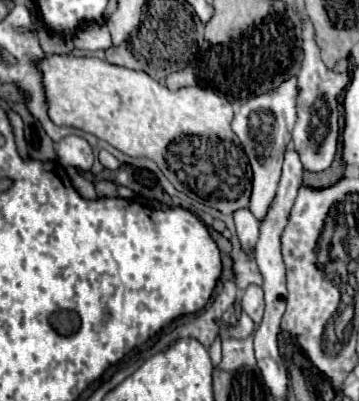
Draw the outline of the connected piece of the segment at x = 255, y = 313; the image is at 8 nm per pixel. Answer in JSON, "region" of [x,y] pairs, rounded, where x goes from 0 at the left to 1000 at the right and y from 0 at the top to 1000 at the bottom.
{"region":[[[691,713],[669,758],[674,758],[674,773],[708,798],[708,808],[724,808],[730,783],[735,783],[735,728],[730,728],[730,718],[724,713]]]}

